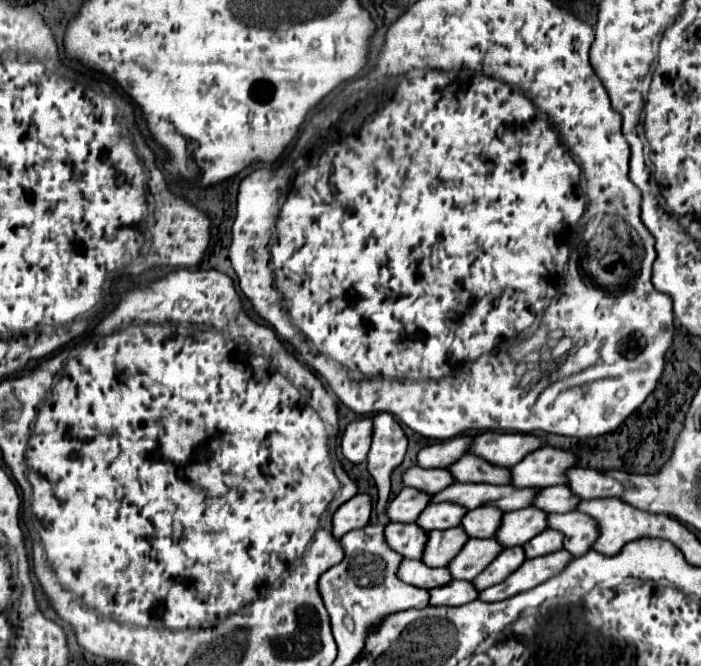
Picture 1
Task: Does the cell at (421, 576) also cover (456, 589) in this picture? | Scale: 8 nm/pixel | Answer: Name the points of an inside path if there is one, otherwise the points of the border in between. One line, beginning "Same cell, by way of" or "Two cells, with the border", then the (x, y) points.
Two cells, with the border (429, 591), (433, 588), (445, 586), (445, 584), (448, 584), (452, 579)

